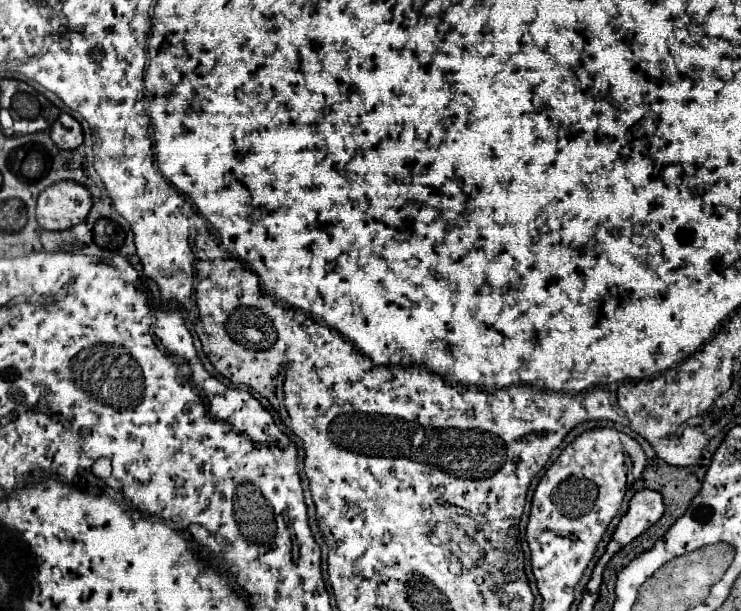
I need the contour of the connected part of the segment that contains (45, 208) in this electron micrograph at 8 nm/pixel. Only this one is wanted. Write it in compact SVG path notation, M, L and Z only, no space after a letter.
M60 180L38 196L36 218L42 228L64 230L84 222L92 208L90 190L74 180Z

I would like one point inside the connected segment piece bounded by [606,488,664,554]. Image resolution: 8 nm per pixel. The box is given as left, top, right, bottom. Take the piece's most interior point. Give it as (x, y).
(646, 507)

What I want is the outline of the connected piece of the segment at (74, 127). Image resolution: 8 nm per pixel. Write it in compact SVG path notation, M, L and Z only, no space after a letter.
M62 112L50 128L50 136L58 148L72 150L82 144L82 126L70 114Z

